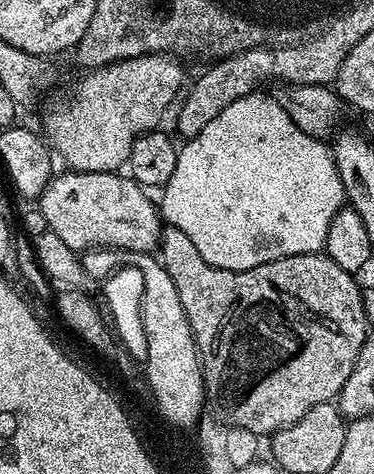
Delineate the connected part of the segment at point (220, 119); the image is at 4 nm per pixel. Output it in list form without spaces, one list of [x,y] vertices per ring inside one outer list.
[[[253,91],[250,95],[238,98],[230,106],[224,108],[212,119],[198,134],[187,139],[179,147],[176,170],[173,171],[172,178],[164,185],[161,193],[160,212],[167,225],[179,228],[188,238],[192,238],[192,243],[196,245],[196,250],[200,250],[200,258],[217,268],[224,270],[252,270],[264,262],[279,260],[285,256],[295,256],[296,254],[308,254],[309,252],[322,252],[326,246],[328,238],[328,226],[332,218],[338,213],[339,208],[344,204],[344,193],[342,191],[342,179],[338,173],[338,167],[334,164],[334,158],[329,147],[326,148],[319,137],[308,134],[288,118],[288,114],[279,106],[277,99],[273,95],[261,96],[261,91]]]

